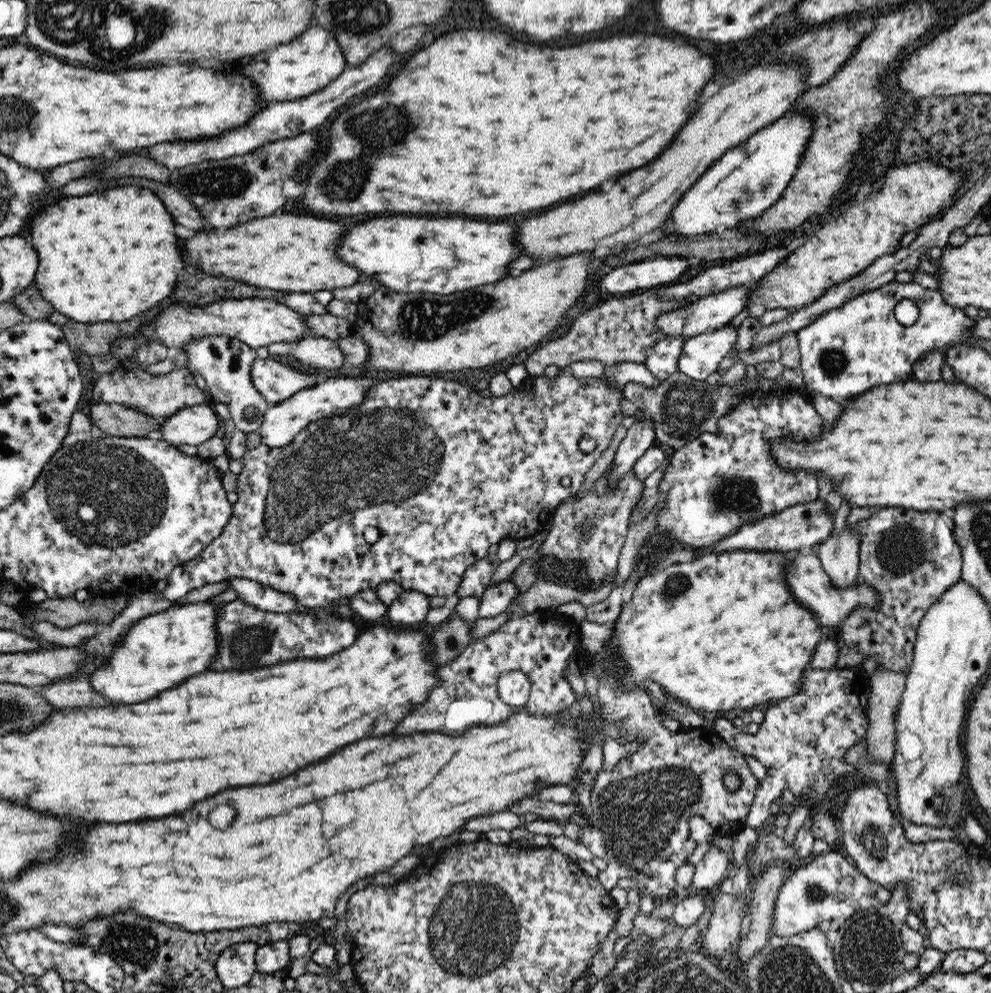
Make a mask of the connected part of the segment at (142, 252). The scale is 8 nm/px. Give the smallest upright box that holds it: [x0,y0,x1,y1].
[27,186,184,323]

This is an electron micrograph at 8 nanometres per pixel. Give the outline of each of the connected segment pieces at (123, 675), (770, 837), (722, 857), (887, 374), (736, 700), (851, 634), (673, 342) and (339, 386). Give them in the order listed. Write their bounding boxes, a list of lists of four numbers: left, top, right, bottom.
[[90,601,222,704],[746,833,797,873],[689,845,732,893],[795,280,975,401],[608,550,822,714],[838,507,963,672],[644,335,687,380],[259,376,379,447]]

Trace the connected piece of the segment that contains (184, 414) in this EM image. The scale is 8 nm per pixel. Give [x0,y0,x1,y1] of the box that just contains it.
[160,405,222,447]

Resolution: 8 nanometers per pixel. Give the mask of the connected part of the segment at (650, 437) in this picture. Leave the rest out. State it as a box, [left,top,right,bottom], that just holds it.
[606,416,656,489]

